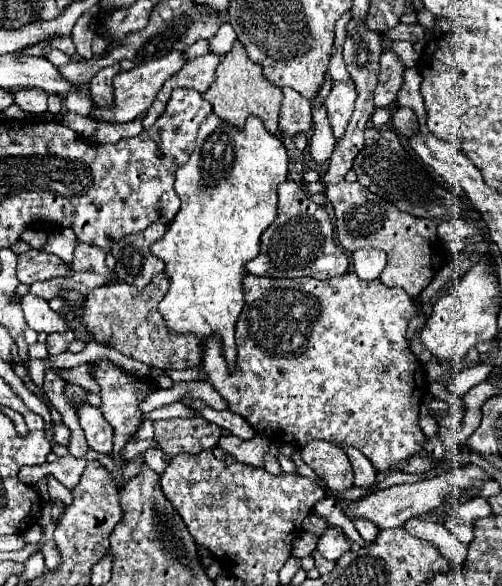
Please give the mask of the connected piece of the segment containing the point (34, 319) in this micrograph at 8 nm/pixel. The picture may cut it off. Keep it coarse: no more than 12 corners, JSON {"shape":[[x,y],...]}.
{"shape":[[25,295],[23,314],[38,333],[67,331],[65,319],[41,297]]}

